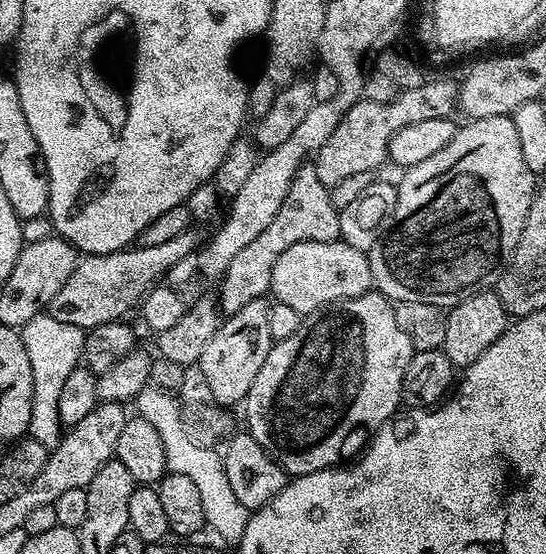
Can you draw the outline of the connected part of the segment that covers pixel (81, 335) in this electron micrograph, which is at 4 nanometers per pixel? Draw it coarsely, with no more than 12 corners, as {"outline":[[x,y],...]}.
{"outline":[[44,311],[21,326],[33,403],[29,437],[50,451],[61,391],[87,333]]}

